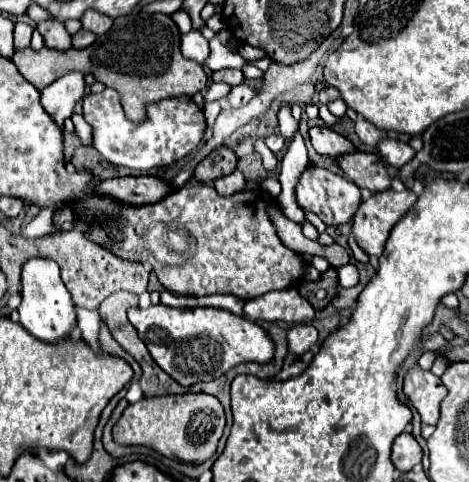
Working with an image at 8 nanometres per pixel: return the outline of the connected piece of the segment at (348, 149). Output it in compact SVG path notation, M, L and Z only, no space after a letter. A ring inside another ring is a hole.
M312 127L310 139L312 139L312 145L314 145L316 153L332 157L332 159L356 151L356 147L344 135L336 133L330 127Z

